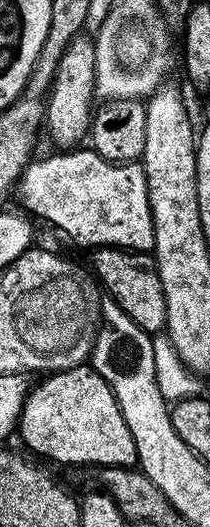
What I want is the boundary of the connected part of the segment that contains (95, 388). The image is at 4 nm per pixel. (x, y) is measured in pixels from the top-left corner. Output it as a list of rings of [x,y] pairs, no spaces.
[[[82,363],[70,368],[51,373],[48,378],[29,391],[18,423],[18,434],[23,442],[36,454],[60,464],[96,464],[95,466],[129,467],[130,454],[126,449],[132,444],[132,434],[124,421],[112,390],[94,367]]]

